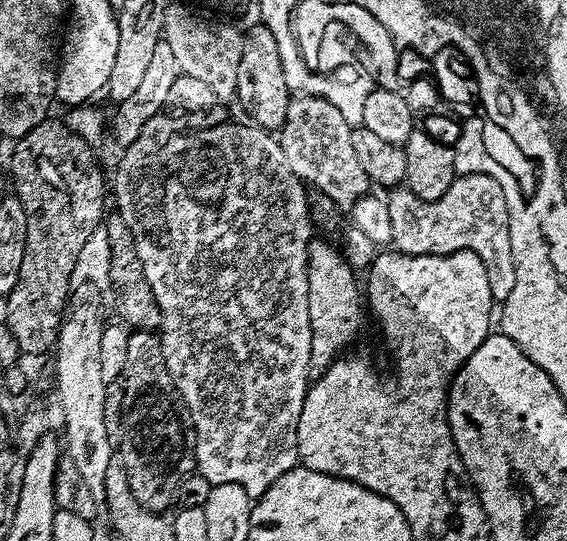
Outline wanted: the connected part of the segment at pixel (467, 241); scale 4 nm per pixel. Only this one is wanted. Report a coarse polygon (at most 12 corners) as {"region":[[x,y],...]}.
{"region":[[481,172],[437,200],[387,193],[395,251],[477,252],[492,299],[516,285],[506,194]]}

